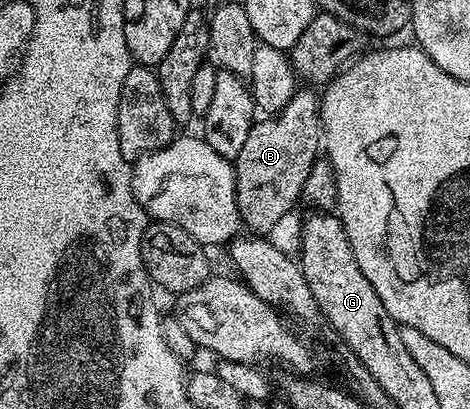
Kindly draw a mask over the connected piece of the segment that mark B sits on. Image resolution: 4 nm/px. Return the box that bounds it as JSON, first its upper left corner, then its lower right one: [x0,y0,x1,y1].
[233,88,323,235]

